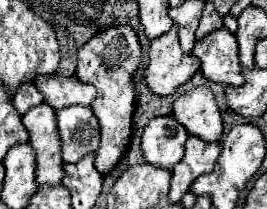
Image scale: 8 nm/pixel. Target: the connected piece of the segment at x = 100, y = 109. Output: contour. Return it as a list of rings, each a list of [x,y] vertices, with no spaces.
[[[111,26],[97,32],[87,44],[77,52],[77,70],[75,78],[97,88],[97,98],[91,102],[91,110],[99,120],[101,142],[95,152],[95,168],[101,174],[109,174],[119,160],[129,150],[129,140],[133,132],[133,110],[135,110],[135,90],[133,90],[133,72],[141,64],[141,46],[137,32],[131,26]]]

